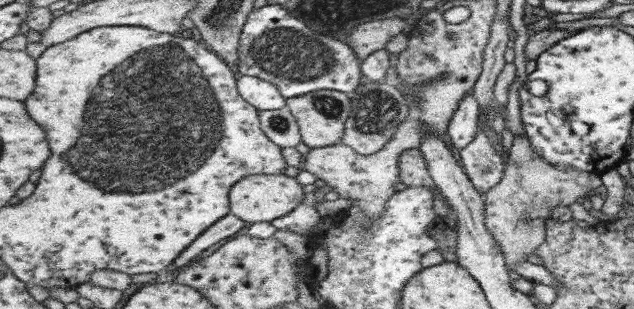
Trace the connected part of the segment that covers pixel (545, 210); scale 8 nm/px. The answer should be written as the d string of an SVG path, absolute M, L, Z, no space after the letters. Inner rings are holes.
M514 135L510 162L503 179L485 194L486 223L501 244L507 264L526 262L546 240L546 224L554 206L567 206L583 199L597 187L599 177L578 169L563 171L560 165L544 162L527 135Z

